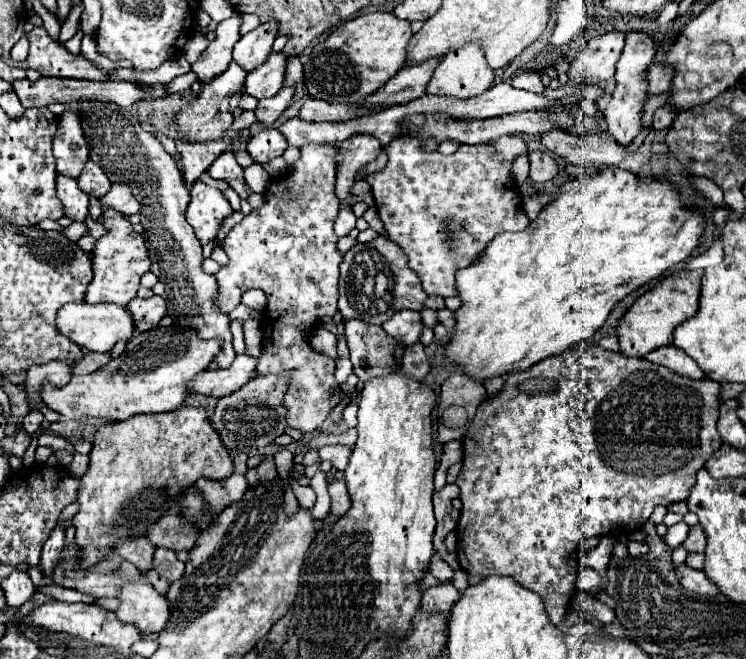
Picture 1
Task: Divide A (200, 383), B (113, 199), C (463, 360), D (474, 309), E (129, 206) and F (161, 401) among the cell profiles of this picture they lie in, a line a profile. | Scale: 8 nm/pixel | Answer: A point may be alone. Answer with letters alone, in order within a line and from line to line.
A
B E
C D
F

